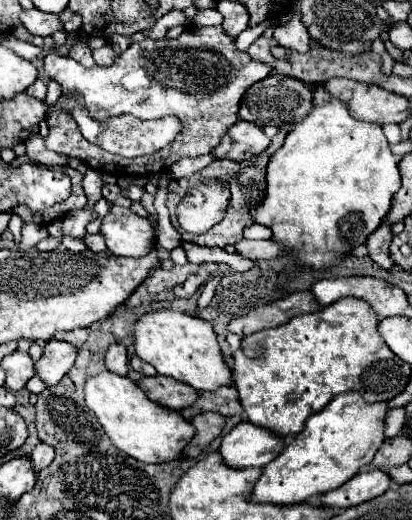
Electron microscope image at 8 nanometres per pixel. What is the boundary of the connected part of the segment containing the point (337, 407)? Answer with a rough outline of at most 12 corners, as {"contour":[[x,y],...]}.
{"contour":[[335,396],[263,468],[253,502],[301,504],[385,440],[387,402]]}

